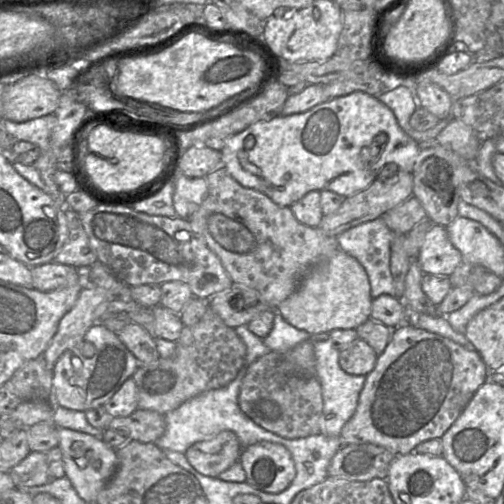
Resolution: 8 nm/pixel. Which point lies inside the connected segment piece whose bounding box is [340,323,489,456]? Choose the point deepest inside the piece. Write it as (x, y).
(422, 381)

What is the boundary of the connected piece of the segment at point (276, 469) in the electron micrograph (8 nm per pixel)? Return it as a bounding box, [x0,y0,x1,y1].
[239,441,296,493]

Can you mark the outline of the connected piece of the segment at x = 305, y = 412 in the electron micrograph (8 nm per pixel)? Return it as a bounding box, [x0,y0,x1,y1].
[239,351,323,439]

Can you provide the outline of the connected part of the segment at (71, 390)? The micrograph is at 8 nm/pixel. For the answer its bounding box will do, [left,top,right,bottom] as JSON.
[52,323,138,412]

